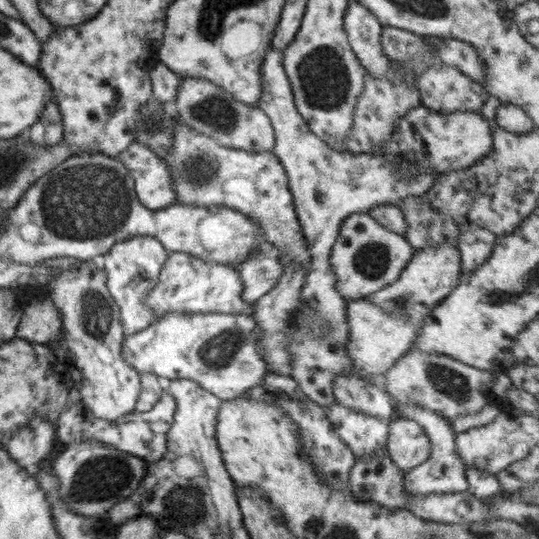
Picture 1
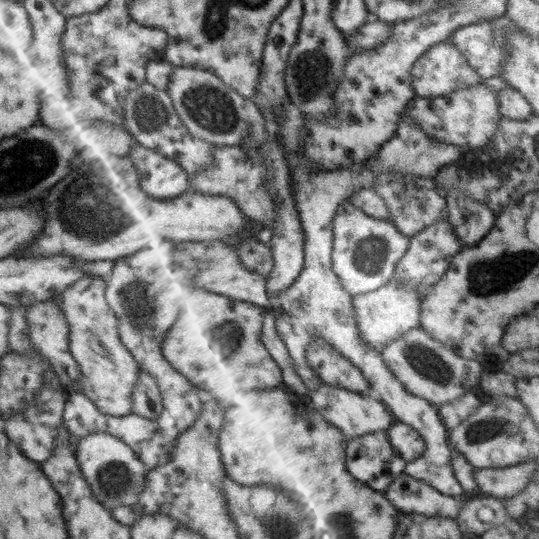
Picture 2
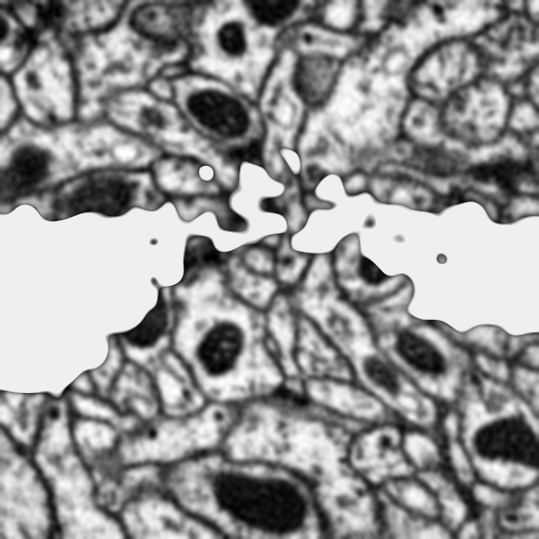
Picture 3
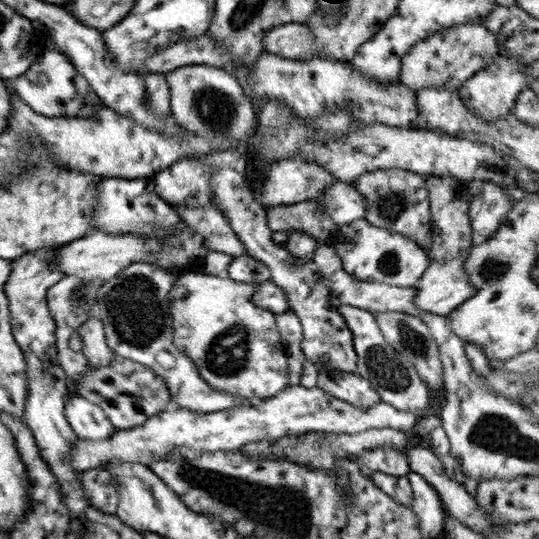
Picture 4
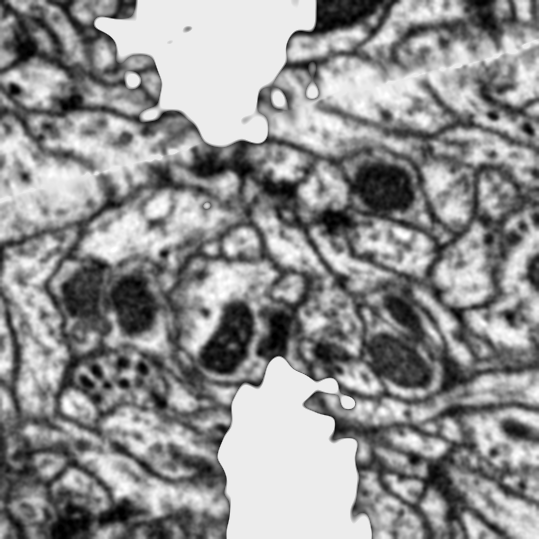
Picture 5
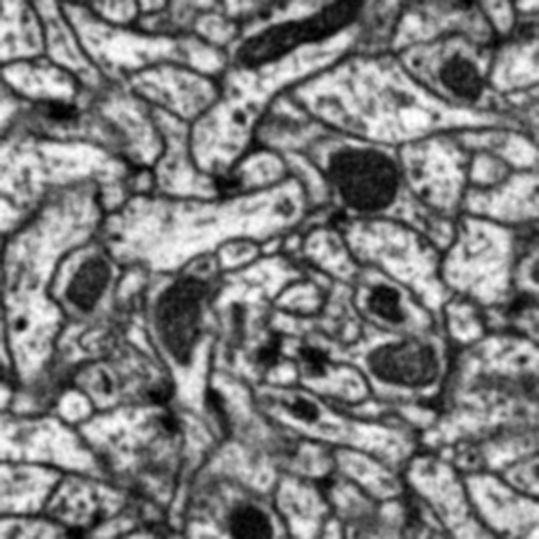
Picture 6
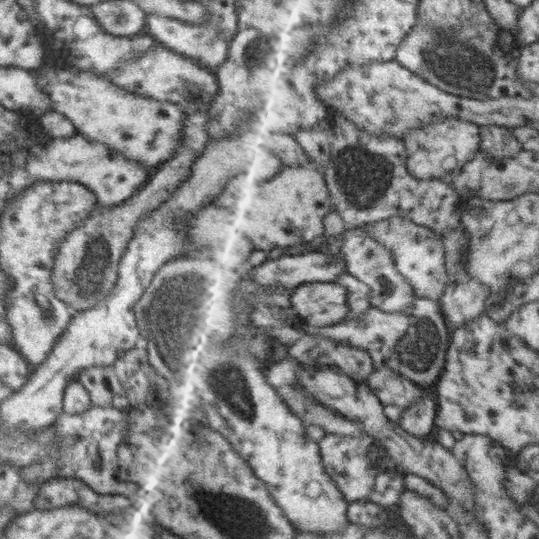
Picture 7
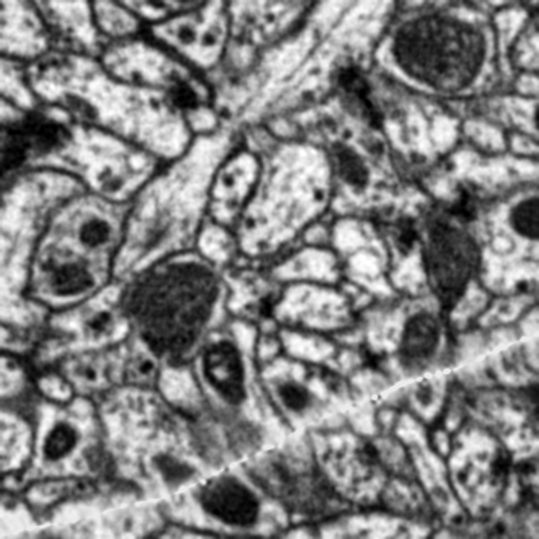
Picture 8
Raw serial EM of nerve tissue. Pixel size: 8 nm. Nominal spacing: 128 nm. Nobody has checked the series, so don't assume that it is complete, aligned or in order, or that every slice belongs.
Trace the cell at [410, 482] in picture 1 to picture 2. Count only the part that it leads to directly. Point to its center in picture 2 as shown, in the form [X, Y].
[315, 305]

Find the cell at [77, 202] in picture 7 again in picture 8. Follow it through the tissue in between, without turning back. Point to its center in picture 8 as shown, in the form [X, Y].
[19, 214]

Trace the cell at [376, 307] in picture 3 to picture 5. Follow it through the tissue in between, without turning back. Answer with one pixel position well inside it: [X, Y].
[464, 275]

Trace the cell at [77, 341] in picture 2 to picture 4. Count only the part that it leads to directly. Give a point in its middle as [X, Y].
[92, 333]

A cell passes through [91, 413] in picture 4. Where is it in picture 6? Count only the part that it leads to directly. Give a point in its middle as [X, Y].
[73, 407]

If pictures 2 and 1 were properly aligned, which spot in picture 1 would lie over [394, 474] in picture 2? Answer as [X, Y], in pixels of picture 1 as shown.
[399, 479]

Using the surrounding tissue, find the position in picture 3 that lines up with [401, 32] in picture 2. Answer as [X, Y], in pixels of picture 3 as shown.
[405, 38]

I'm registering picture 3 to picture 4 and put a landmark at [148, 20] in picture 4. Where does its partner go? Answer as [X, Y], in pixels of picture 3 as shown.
[142, 31]

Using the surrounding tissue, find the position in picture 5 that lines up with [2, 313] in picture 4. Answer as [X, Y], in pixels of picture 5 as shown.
[4, 306]

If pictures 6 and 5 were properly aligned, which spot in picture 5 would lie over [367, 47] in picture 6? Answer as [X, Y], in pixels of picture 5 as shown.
[362, 48]

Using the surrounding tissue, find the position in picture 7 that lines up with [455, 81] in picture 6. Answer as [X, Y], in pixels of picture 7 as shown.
[467, 84]

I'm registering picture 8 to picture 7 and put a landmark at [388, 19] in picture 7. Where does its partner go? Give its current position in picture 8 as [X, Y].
[372, 24]

